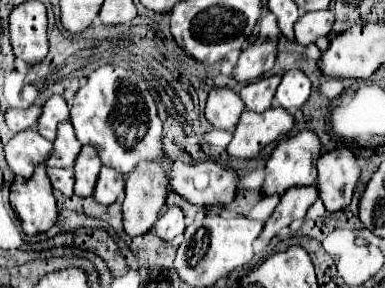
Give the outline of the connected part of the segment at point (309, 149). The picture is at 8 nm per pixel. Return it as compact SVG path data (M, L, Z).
M300 131L294 137L282 139L272 151L266 163L266 179L262 183L262 195L284 195L294 185L312 185L316 181L316 159L320 155L320 139L314 131Z

